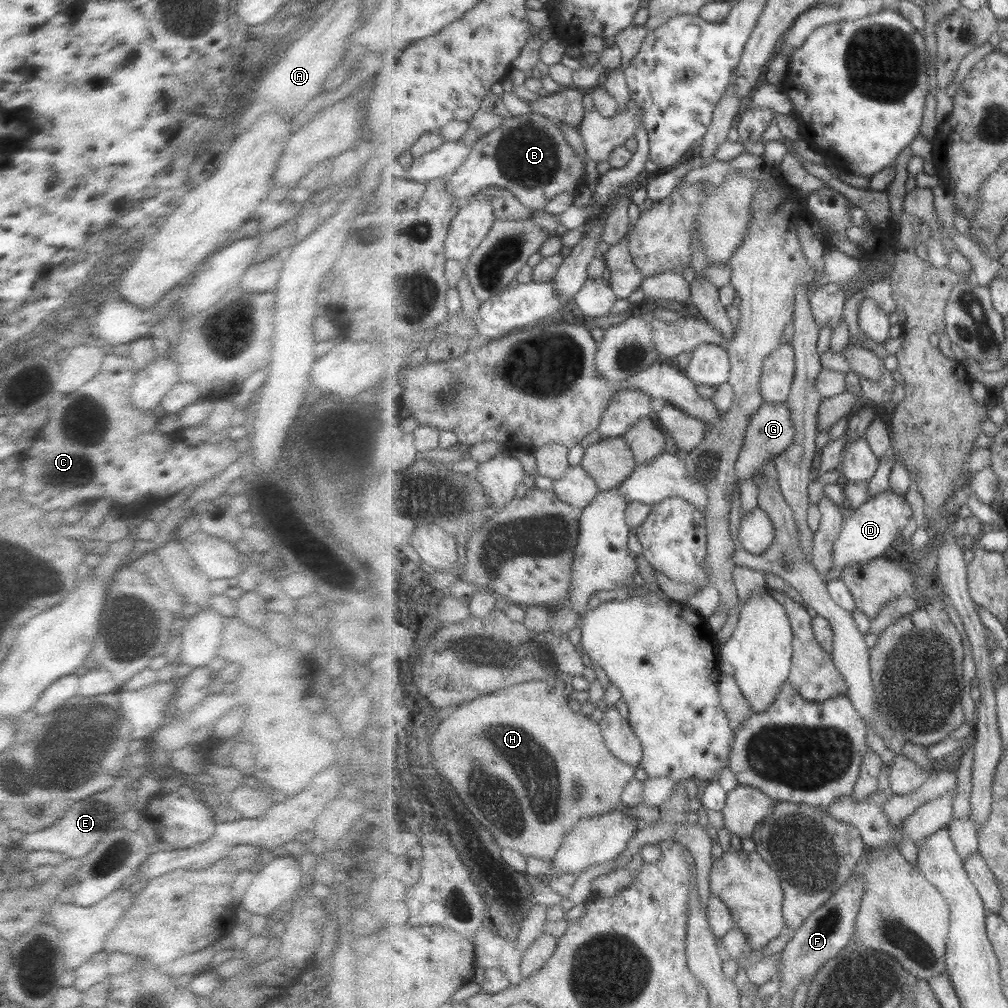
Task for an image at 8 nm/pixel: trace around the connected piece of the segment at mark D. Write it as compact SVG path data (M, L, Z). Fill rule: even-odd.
M891 490L879 493L868 500L862 507L854 510L844 522L842 531L835 539L833 564L835 569L842 570L856 564L867 564L875 559L885 557L885 549L896 546L902 528L913 518L913 510L905 500L905 495Z

